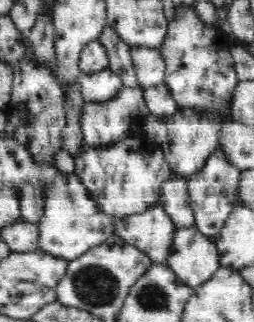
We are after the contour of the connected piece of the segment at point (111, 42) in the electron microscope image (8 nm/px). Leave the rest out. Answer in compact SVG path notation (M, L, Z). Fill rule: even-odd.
M109 26L102 31L98 41L104 45L106 52L108 52L108 68L122 78L123 85L126 87L140 86L137 82L136 70L131 59L131 47Z

